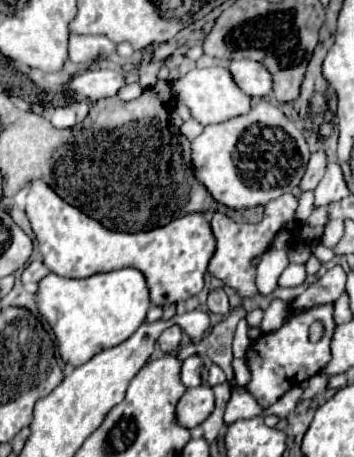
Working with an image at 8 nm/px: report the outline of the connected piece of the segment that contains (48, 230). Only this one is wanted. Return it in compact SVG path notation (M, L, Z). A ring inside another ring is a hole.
M35 179L29 187L25 211L39 243L43 263L49 267L51 273L81 279L95 273L133 267L145 275L151 305L157 307L163 307L167 303L179 303L197 295L203 289L207 263L215 253L213 231L201 213L189 213L171 221L165 227L143 233L109 231L99 221L65 203L41 179Z

